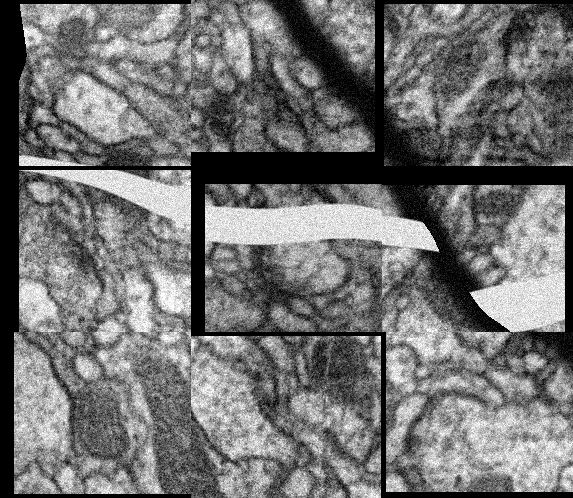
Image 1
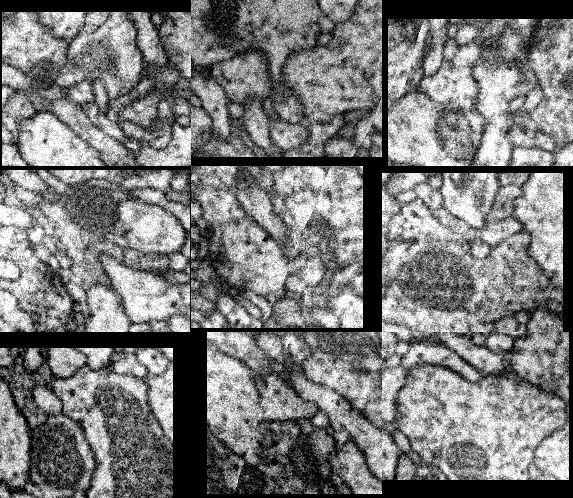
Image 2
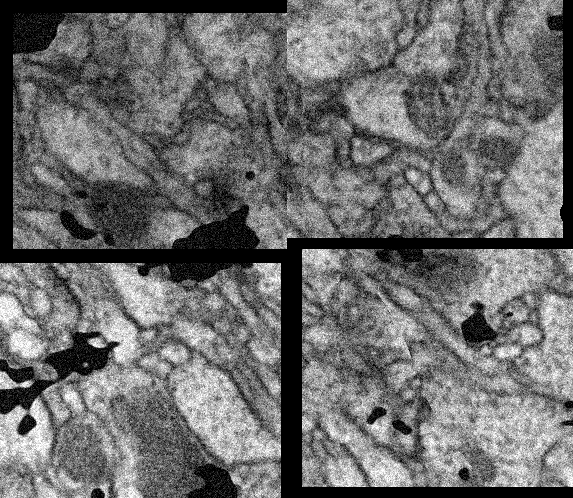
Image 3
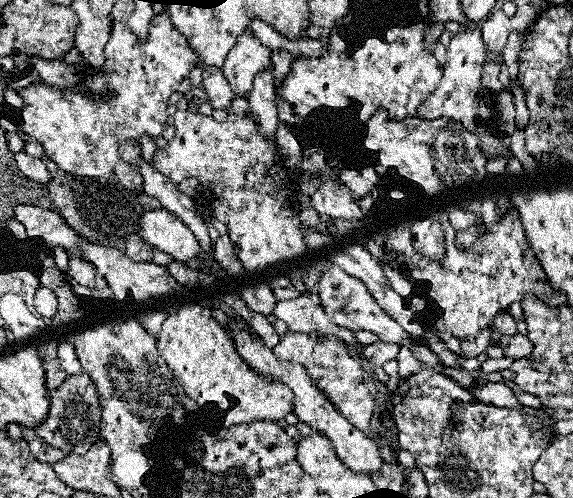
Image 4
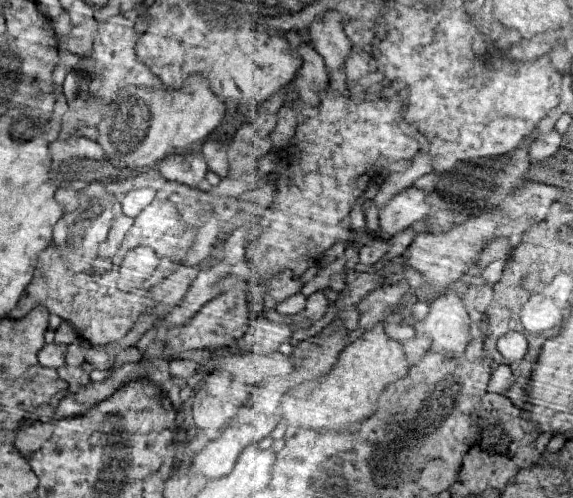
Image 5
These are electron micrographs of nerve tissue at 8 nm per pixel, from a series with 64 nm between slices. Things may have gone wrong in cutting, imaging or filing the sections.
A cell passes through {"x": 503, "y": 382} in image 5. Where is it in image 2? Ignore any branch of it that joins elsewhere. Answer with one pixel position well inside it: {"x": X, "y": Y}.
{"x": 48, "y": 401}

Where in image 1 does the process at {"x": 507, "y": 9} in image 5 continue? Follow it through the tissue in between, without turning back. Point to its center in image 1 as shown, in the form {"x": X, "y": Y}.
{"x": 69, "y": 26}

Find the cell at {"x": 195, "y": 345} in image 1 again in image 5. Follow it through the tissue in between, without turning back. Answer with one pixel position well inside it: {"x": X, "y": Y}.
{"x": 402, "y": 333}

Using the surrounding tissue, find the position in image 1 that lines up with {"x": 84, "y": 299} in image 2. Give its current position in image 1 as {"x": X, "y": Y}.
{"x": 116, "y": 288}

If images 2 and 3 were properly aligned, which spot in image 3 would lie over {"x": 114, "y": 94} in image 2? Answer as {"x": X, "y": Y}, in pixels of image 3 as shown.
{"x": 137, "y": 91}

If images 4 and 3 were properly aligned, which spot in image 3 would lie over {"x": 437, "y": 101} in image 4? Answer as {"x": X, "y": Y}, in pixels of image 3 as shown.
{"x": 415, "y": 52}

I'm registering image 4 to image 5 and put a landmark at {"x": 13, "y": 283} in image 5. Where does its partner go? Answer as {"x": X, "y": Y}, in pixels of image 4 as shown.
{"x": 555, "y": 264}

